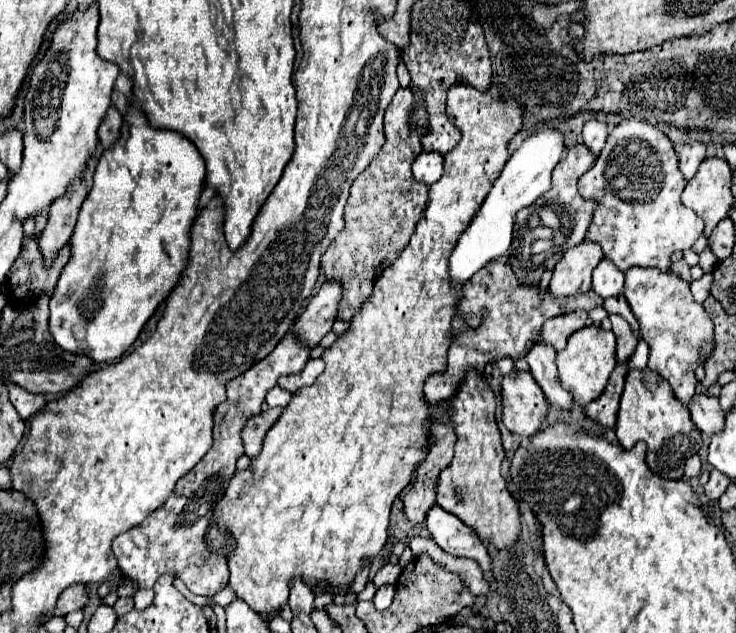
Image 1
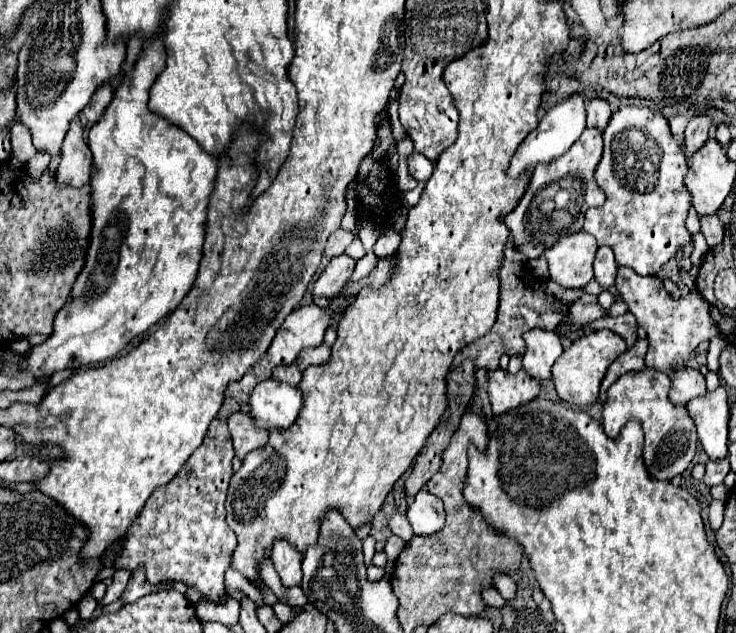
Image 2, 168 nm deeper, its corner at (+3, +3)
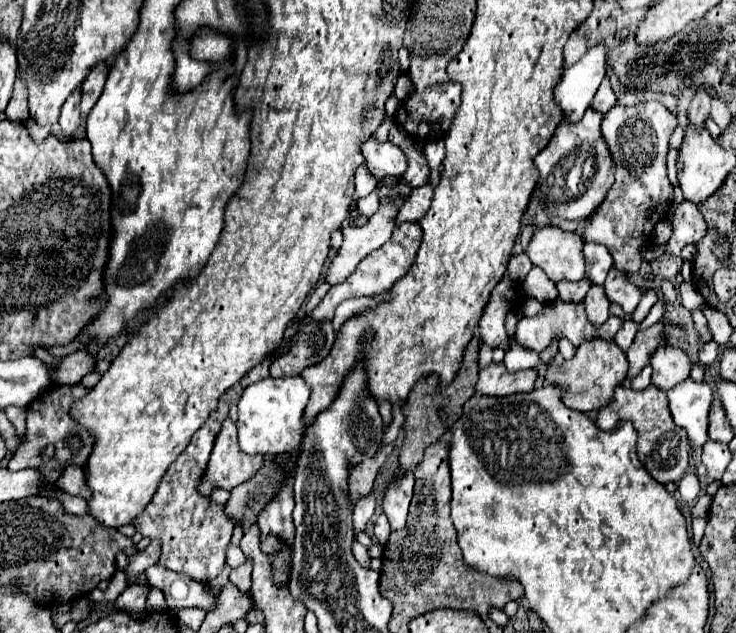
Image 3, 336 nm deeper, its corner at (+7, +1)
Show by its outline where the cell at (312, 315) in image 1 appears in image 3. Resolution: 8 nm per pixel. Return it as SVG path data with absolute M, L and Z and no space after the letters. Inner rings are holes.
M397 185L395 189L379 189L379 187L377 187L375 191L377 191L379 197L381 197L379 209L369 217L369 223L365 223L365 225L361 225L361 227L343 227L343 237L345 237L345 239L343 239L343 245L341 245L337 257L331 261L331 265L329 265L329 269L327 269L325 283L329 283L329 285L343 283L343 281L357 269L357 265L361 263L361 259L363 259L365 255L369 255L371 251L379 249L379 247L391 237L393 227L395 227L395 217L397 217L397 209L393 207L391 199L393 199L397 193L403 193L403 195L407 197L409 191L411 191L411 187L409 187L409 185Z

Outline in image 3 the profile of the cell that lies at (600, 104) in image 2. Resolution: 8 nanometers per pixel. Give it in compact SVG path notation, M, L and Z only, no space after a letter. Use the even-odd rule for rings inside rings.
M603 79L601 87L597 89L597 93L595 93L593 101L591 101L591 109L595 109L595 111L599 111L601 115L605 115L615 103L617 103L617 99L615 99L615 93L611 91L609 79Z

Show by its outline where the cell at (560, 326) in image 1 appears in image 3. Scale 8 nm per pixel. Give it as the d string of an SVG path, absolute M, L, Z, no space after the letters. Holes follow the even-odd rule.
M591 285L589 293L587 293L585 299L583 299L583 305L585 305L587 319L589 319L593 325L603 325L603 321L609 317L609 315L607 315L609 299L607 299L605 291L601 291L601 287L597 287L597 285Z

